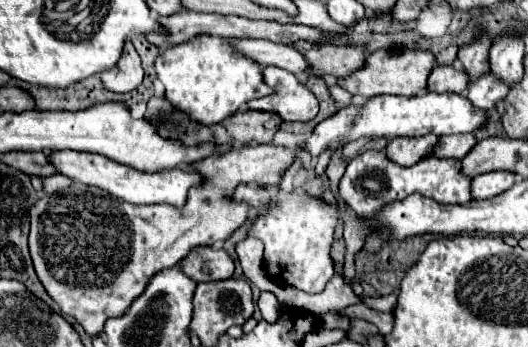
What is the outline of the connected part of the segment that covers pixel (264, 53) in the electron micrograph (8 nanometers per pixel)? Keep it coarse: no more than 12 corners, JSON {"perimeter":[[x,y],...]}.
{"perimeter":[[234,40],[234,48],[262,62],[310,76],[306,58],[294,46],[266,40]]}

